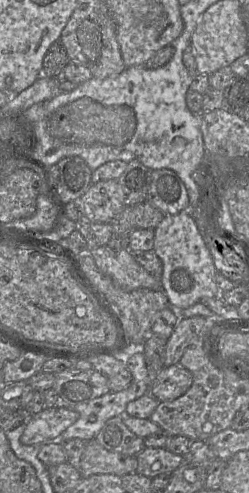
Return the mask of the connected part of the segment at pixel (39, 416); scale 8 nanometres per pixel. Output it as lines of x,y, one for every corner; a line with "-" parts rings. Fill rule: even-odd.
45,407
29,415
20,441
24,445
42,445
60,440
62,433
79,418
79,413
67,407

